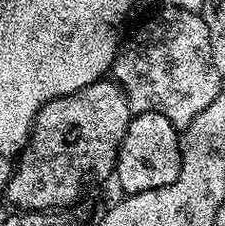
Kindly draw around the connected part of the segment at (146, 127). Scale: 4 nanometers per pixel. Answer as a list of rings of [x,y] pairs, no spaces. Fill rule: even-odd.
[[[141,112],[131,117],[127,133],[119,147],[119,159],[115,162],[114,175],[119,176],[119,184],[124,188],[124,193],[157,190],[177,182],[182,161],[180,129],[172,126],[169,118],[161,118],[161,114]]]

